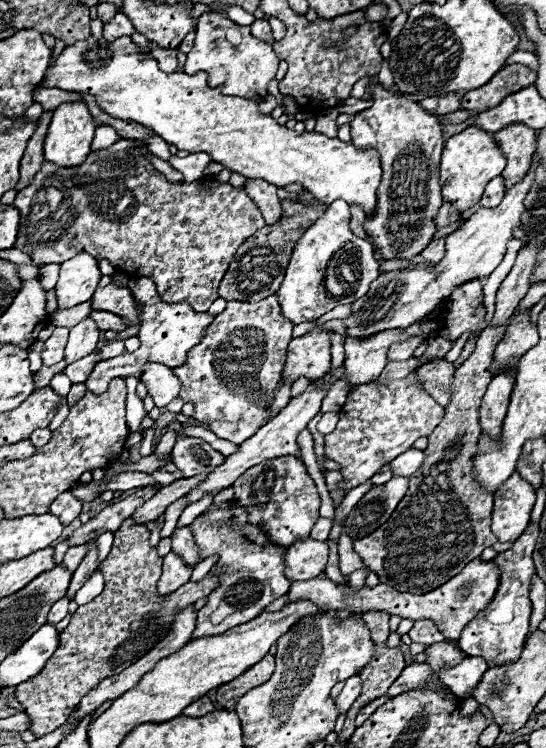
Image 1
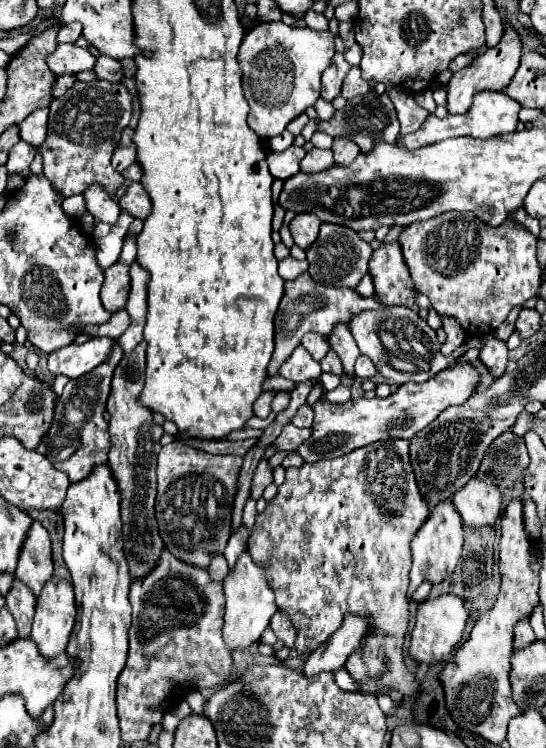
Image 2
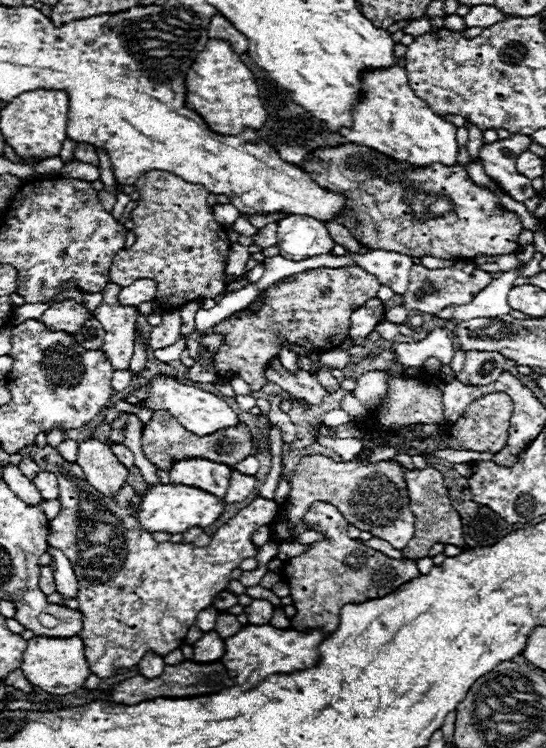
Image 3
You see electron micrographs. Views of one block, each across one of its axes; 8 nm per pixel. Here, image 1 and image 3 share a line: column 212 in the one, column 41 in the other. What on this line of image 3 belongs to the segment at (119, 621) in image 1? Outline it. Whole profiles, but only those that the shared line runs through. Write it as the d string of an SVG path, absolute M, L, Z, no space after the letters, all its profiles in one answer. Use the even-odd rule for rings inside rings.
M42 566L42 572L40 572L40 590L44 590L44 594L52 594L52 592L56 592L52 566Z

